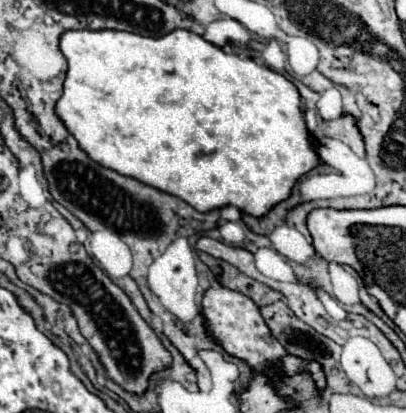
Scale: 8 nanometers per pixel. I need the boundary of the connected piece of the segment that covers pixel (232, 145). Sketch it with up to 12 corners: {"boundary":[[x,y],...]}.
{"boundary":[[69,30],[97,164],[263,218],[321,164],[295,84],[199,34]]}

